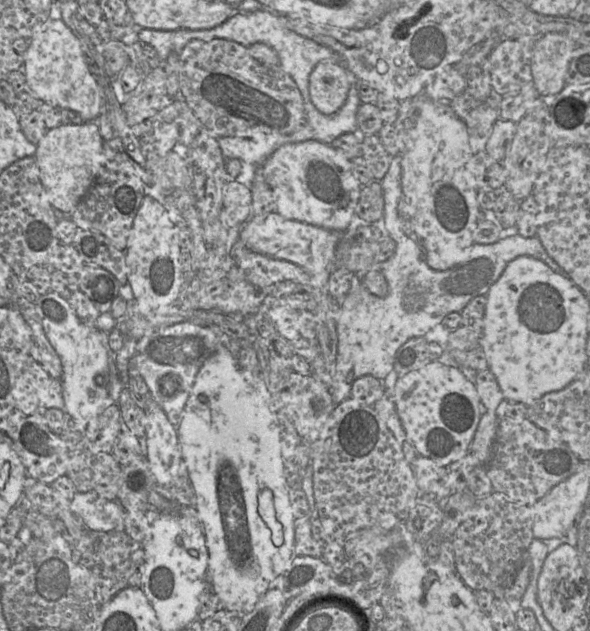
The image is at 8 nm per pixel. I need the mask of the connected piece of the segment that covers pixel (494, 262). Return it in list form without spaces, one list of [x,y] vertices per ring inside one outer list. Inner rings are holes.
[[[401,156],[391,157],[389,168],[380,181],[384,215],[383,230],[395,241],[394,254],[379,265],[389,292],[385,297],[372,294],[358,276],[354,276],[345,295],[342,310],[336,322],[337,354],[334,375],[329,385],[335,405],[350,397],[353,382],[364,375],[383,380],[393,369],[397,350],[412,337],[422,337],[451,312],[459,312],[476,296],[486,296],[491,285],[501,276],[507,264],[519,256],[529,256],[547,264],[556,272],[563,270],[549,257],[540,240],[534,236],[525,238],[519,234],[499,239],[492,244],[474,243],[466,256],[466,262],[445,271],[431,269],[420,245],[401,229],[398,204],[402,198]]]

